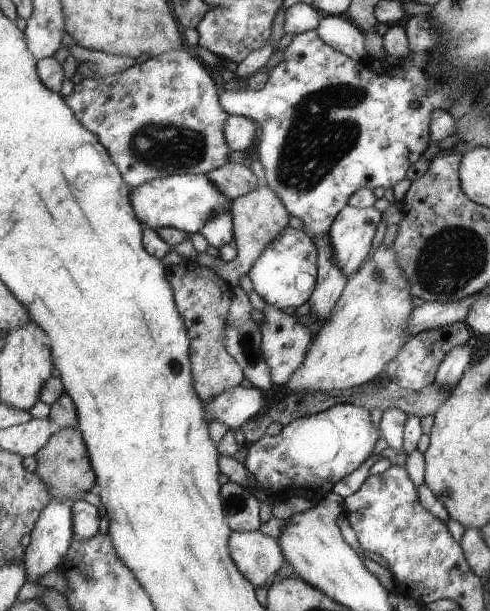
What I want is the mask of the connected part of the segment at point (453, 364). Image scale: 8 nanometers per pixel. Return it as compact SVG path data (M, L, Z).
M464 344L454 347L439 363L435 373L435 384L442 389L452 389L462 372L470 366L468 363L470 363L469 348Z

